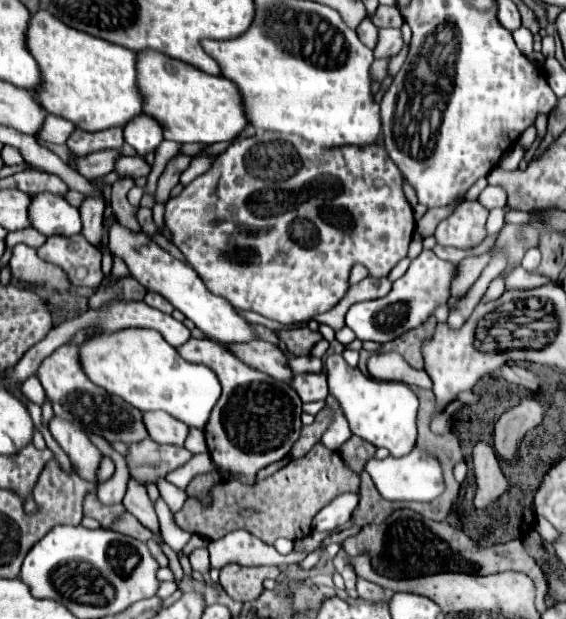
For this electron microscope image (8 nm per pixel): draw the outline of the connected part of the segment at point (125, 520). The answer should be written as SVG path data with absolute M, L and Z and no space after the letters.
M128 511L122 513L122 515L110 525L110 529L118 531L118 533L124 533L124 535L130 535L130 537L142 541L142 543L146 543L146 541L162 543L162 535L152 533L148 527L144 527L144 525L142 525L132 513L128 513Z

